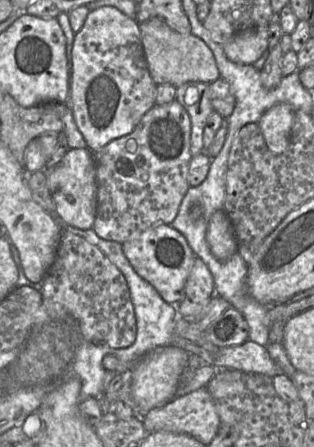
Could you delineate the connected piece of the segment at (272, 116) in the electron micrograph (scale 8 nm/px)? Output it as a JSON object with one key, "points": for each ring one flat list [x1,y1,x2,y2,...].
{"points":[[278,103,269,108,257,122,267,148,274,155,281,155,288,148,294,114,291,105]]}

